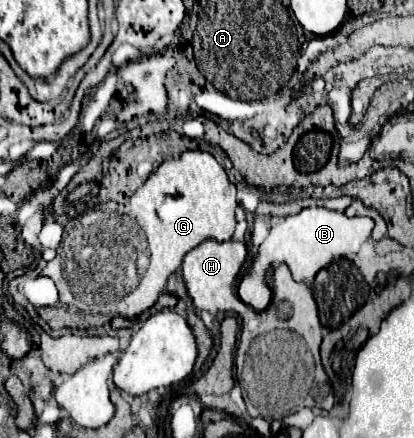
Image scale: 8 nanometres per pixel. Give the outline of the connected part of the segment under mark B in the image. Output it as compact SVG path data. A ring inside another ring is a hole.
M321 206L303 208L299 214L279 218L273 224L265 242L259 246L255 260L251 264L251 270L243 276L243 280L239 284L241 300L245 304L249 304L251 308L255 308L257 312L265 310L269 300L271 300L271 290L265 284L265 274L271 266L277 266L281 262L285 262L289 266L293 280L305 282L307 286L311 286L315 274L321 268L329 266L333 260L337 260L341 256L359 252L361 244L371 236L371 230L373 230L373 220L369 216L347 218L343 212L327 210L327 208L321 208Z

